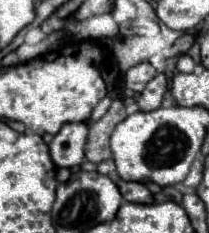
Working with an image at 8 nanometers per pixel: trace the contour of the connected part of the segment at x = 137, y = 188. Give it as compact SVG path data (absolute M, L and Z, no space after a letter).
M118 181L118 187L120 187L124 199L130 201L130 203L154 203L154 195L142 183L136 183L136 181L130 181L130 183Z

